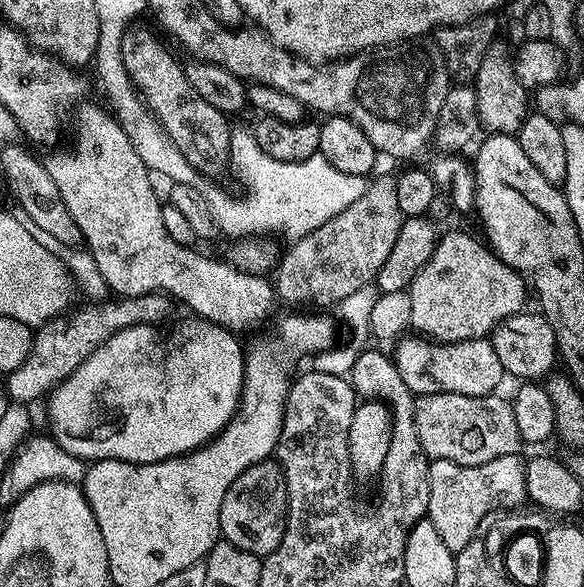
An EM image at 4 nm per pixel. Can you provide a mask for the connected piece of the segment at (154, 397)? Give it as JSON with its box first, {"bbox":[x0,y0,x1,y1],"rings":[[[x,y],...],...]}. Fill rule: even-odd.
{"bbox":[47,316,245,465],"rings":[[[188,316],[188,321],[179,321],[167,334],[162,333],[159,325],[138,325],[129,327],[125,331],[117,331],[97,351],[93,351],[82,363],[75,368],[73,375],[69,375],[61,384],[51,390],[47,405],[47,417],[51,420],[50,436],[61,448],[79,457],[85,463],[92,461],[128,461],[144,465],[145,463],[157,463],[170,457],[181,457],[184,453],[192,453],[200,445],[207,442],[223,430],[231,422],[235,410],[239,408],[239,396],[243,394],[243,358],[245,356],[244,346],[239,346],[239,341],[232,330],[212,321],[205,321],[201,317]]]}

